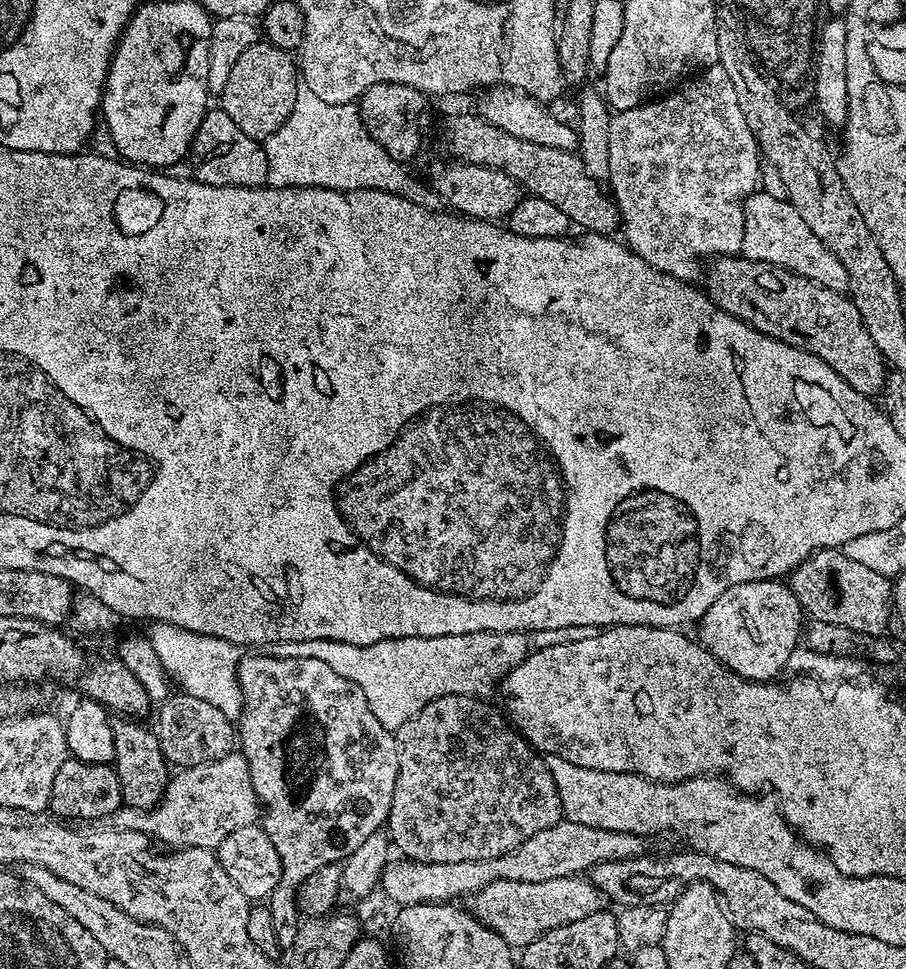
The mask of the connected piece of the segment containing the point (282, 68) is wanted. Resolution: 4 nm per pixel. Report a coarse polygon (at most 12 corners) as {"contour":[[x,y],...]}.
{"contour":[[250,46],[230,70],[219,107],[267,140],[290,118],[293,53]]}

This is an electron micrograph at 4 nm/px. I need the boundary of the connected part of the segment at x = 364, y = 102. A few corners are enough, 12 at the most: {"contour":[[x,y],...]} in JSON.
{"contour":[[370,86],[366,130],[397,162],[420,152],[433,101],[414,86]]}

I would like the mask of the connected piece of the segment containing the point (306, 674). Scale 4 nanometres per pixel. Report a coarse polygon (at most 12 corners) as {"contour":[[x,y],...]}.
{"contour":[[245,655],[238,748],[296,892],[387,825],[400,750],[318,658]]}

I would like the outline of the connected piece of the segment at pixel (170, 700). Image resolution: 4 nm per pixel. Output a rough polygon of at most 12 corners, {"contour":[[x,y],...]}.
{"contour":[[169,695],[154,731],[177,769],[222,758],[234,724],[210,702]]}

